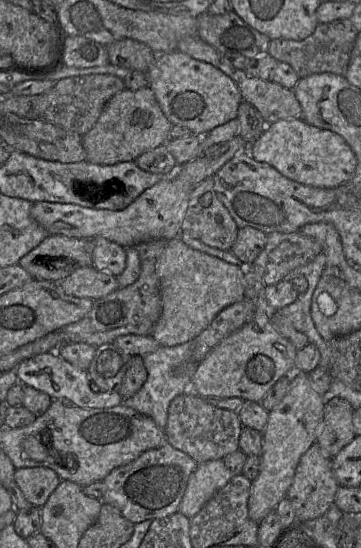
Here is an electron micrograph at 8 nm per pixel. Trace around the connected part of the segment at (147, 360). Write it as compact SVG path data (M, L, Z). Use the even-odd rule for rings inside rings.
M192 342L172 347L160 346L155 352L142 356L148 372L147 380L136 394L123 400L123 405L149 416L159 428L165 430L171 401L190 391L193 366L187 368L185 365L190 361L191 346Z

